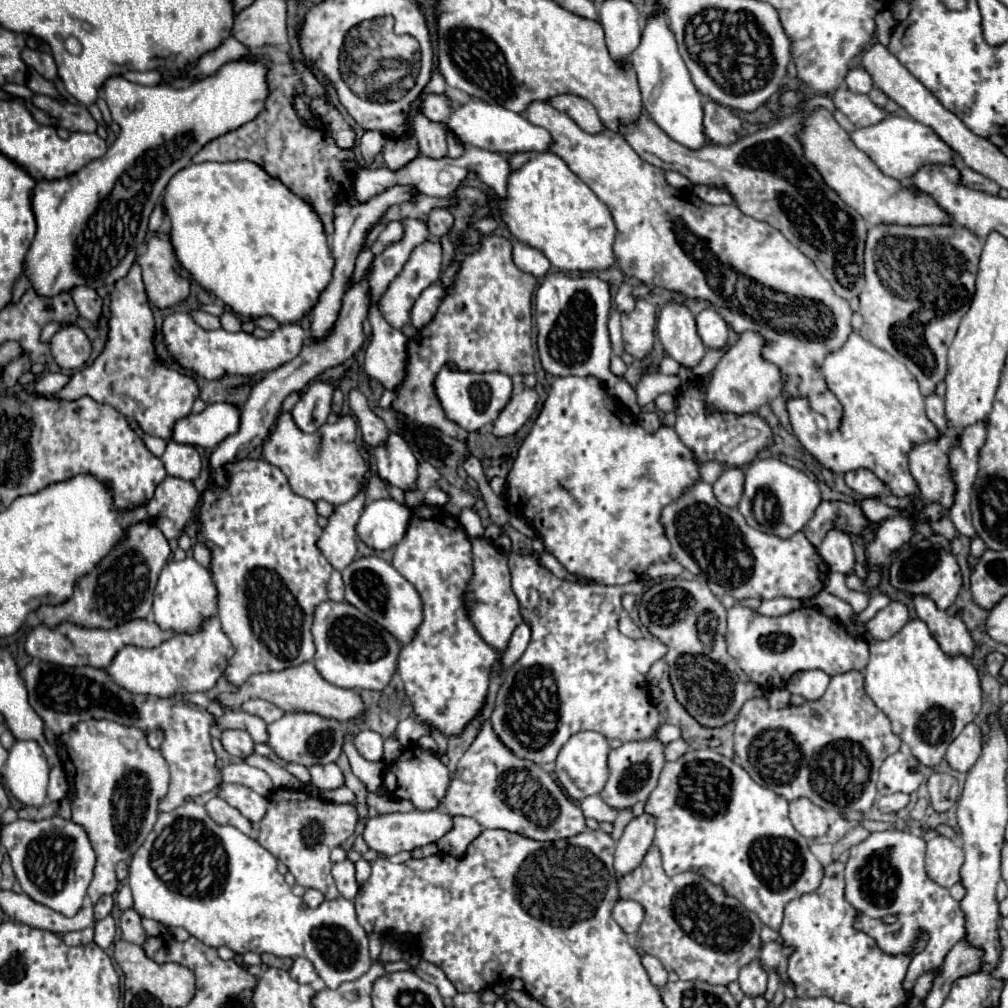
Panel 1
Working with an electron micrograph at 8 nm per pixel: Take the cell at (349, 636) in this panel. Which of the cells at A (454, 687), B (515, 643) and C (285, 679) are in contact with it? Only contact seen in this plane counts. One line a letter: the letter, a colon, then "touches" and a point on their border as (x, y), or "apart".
A: touches (397, 658)
B: apart
C: touches (329, 681)

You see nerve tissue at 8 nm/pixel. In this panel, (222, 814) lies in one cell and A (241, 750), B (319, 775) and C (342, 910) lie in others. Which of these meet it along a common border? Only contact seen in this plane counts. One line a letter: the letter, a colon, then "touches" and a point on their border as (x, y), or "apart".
A: apart
B: apart
C: touches (223, 824)

